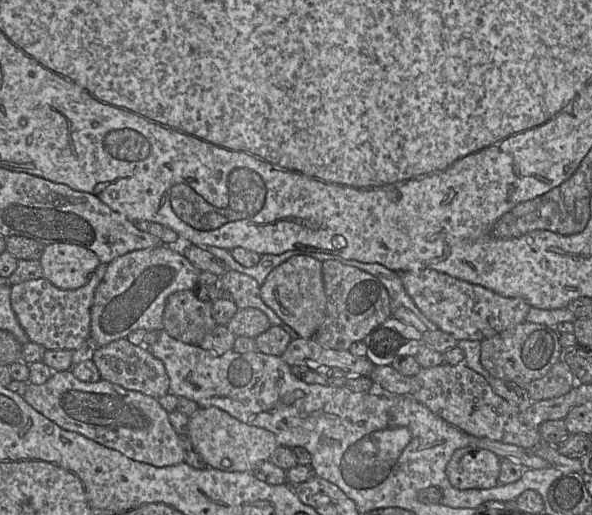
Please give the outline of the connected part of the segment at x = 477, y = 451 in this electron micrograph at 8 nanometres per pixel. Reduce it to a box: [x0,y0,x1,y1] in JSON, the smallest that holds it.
[446,447,501,489]

